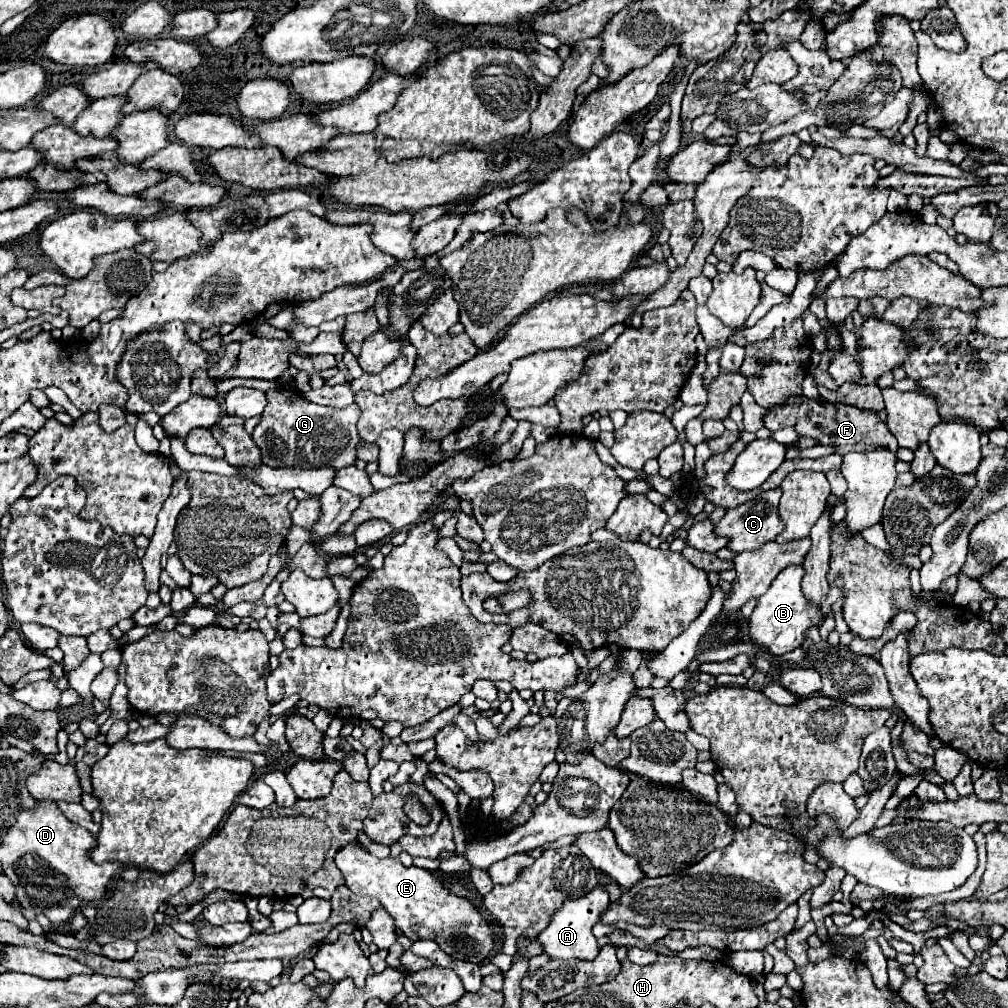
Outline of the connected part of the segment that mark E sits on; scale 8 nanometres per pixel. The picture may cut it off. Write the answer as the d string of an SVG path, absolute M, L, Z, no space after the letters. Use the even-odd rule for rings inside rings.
M349 843L345 847L341 847L335 855L335 865L339 867L339 871L345 877L345 885L357 893L357 895L369 895L381 901L381 905L387 909L387 913L395 919L397 929L401 933L405 933L411 941L417 939L415 933L415 925L425 925L429 929L435 931L435 941L437 945L453 955L455 959L465 959L471 963L481 963L487 957L491 957L493 953L493 931L489 921L475 911L475 907L463 899L453 895L451 891L447 891L441 881L437 881L433 877L433 873L419 869L415 865L411 867L403 867L403 863L397 857L389 857L389 859L377 859L375 855L371 855L361 843ZM459 923L459 929L451 929ZM465 937L475 939L475 945L459 945L455 947L457 941L463 941Z

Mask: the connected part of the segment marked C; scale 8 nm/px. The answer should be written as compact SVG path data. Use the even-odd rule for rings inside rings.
M771 489L771 491L763 491L759 493L755 499L735 507L735 509L729 509L725 513L725 517L715 523L715 529L713 533L715 535L721 535L721 537L727 537L729 543L727 543L727 549L733 551L733 553L743 553L743 551L753 551L753 549L759 549L761 545L765 545L767 541L775 541L775 537L783 531L785 523L777 517L777 501L781 497L781 489Z

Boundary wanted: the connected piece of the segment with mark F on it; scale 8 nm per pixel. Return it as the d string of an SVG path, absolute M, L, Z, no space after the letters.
M789 395L785 403L775 405L769 409L769 413L763 417L763 425L767 429L783 429L793 427L799 437L811 437L819 445L833 447L839 455L847 455L851 451L869 453L873 449L887 449L893 455L897 455L897 439L893 433L889 433L887 425L881 421L877 411L857 409L853 405L843 403L829 403L825 399L807 399L805 395Z

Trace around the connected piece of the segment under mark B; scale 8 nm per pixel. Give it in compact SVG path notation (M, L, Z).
M787 567L777 575L777 579L771 583L769 591L757 599L757 605L749 617L749 635L755 643L769 649L773 655L785 655L787 651L793 651L801 645L803 633L807 627L821 625L823 613L819 605L809 603L803 597L801 591L801 579L803 569L801 567Z

